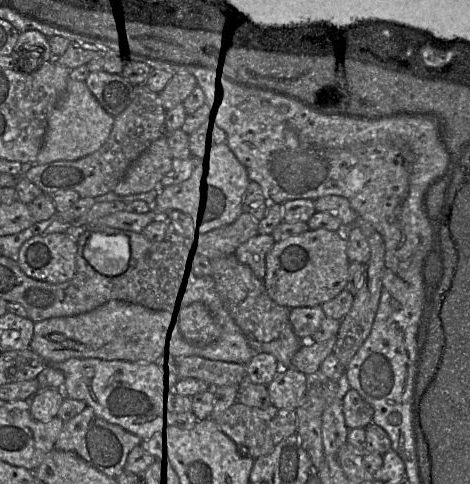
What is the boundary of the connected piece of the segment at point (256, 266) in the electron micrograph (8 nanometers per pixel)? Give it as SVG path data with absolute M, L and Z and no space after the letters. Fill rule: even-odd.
M257 234L235 251L237 259L249 266L256 277L263 280L266 274L266 255L276 241L271 234Z

